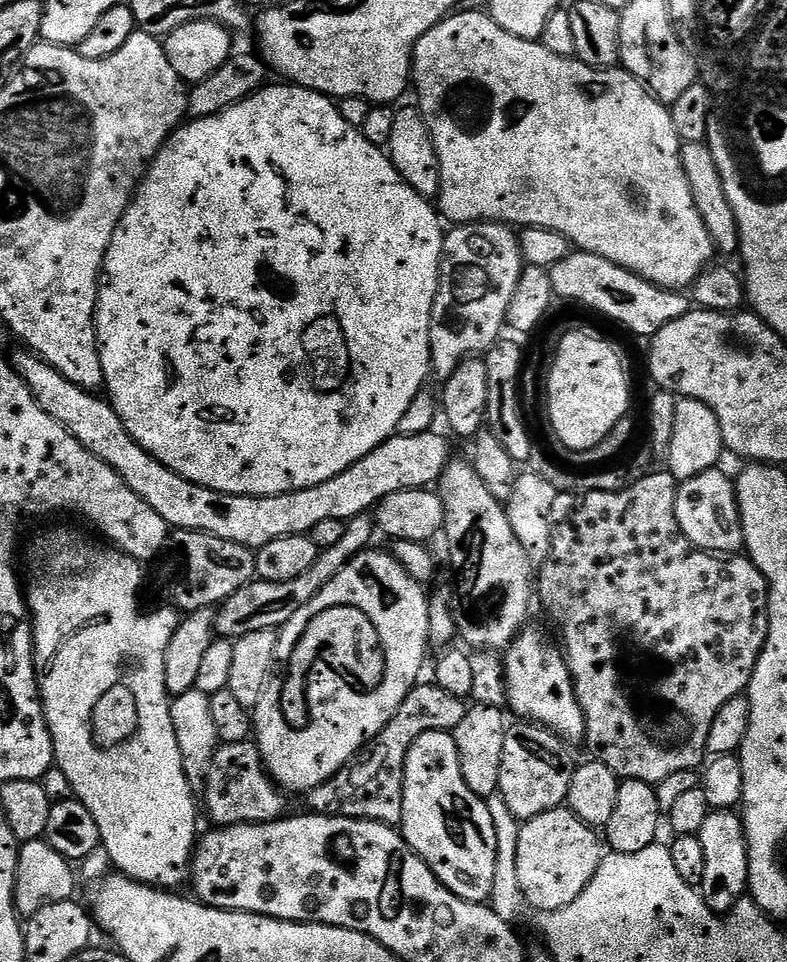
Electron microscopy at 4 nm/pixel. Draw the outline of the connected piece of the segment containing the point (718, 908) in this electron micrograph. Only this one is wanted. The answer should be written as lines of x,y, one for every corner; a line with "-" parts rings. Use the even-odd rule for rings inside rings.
726,808
709,811
706,822
702,822
699,837
706,858
699,894
712,912
730,912
738,901
745,899
748,890
748,839
741,813

